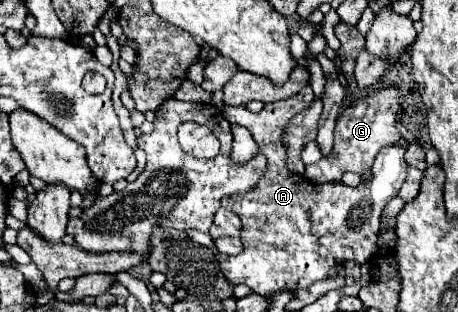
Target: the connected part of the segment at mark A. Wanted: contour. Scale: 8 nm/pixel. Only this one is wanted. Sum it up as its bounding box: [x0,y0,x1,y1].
[216,86,406,296]

